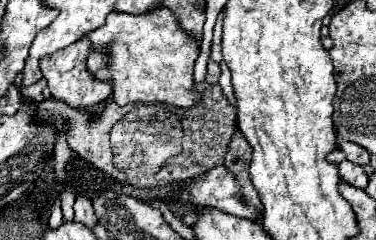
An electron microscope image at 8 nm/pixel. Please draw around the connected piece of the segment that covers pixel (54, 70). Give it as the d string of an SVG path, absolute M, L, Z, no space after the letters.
M82 38L82 40L78 40L70 46L54 52L54 54L48 54L40 62L40 70L42 70L44 78L48 80L48 88L50 88L52 96L64 100L72 108L94 106L94 104L106 100L112 94L112 86L108 82L102 82L102 80L94 78L94 74L88 70L86 58L88 58L90 50L92 50L92 42L88 38Z

